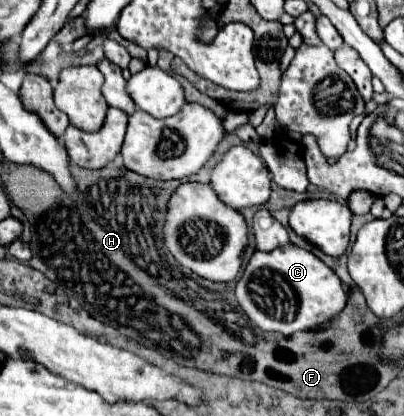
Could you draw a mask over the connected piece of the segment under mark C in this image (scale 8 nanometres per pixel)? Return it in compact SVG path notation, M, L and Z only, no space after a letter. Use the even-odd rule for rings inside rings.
M291 243L269 253L255 251L237 283L235 295L241 309L259 329L279 331L283 335L323 327L347 303L341 279L311 251Z

